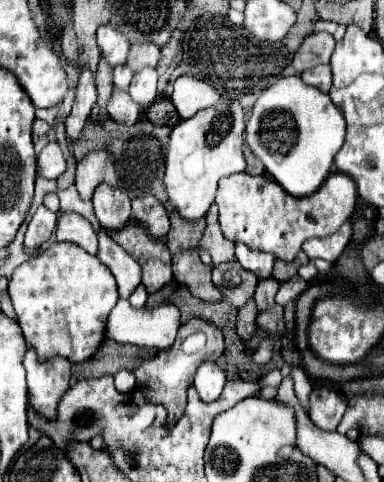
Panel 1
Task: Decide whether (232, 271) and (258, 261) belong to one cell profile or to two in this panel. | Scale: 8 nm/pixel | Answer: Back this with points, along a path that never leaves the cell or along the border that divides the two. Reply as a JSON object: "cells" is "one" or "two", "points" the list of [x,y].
{"cells":"two","points":[[235,259],[242,265],[242,268],[245,268],[246,270],[253,272],[259,279]]}

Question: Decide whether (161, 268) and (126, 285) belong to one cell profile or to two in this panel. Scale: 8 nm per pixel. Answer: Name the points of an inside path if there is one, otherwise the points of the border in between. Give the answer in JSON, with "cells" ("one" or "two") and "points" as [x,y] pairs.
{"cells":"two","points":[[109,233],[113,241],[116,241],[134,260],[140,263],[142,267],[142,283]]}

